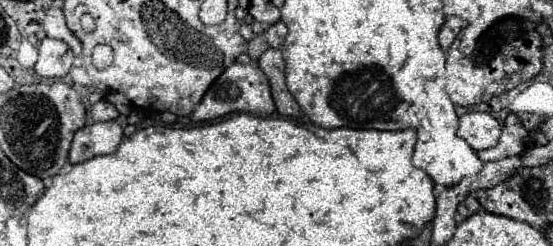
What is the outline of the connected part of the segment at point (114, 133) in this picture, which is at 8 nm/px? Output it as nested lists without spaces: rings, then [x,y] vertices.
[[[118,120],[110,122],[94,122],[84,126],[74,134],[72,148],[70,148],[70,162],[84,162],[98,154],[114,154],[124,130]]]

